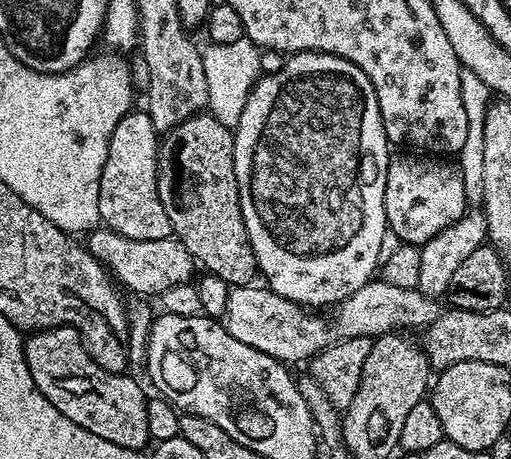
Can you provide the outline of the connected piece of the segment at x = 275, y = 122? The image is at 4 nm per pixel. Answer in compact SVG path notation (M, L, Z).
M321 50L290 54L284 61L285 63L274 74L262 73L254 84L253 91L247 96L247 104L243 104L243 116L239 116L239 124L233 135L233 163L235 164L237 191L247 236L255 252L257 269L269 289L306 308L325 308L321 306L333 308L344 298L351 296L353 292L359 292L363 284L371 281L374 277L373 269L376 266L378 269L381 262L383 236L387 232L384 189L387 188L391 143L383 128L383 116L379 112L379 100L375 96L375 88L371 80L367 80L367 72L363 72L363 68L351 64L351 60L343 60L339 56L325 54Z

